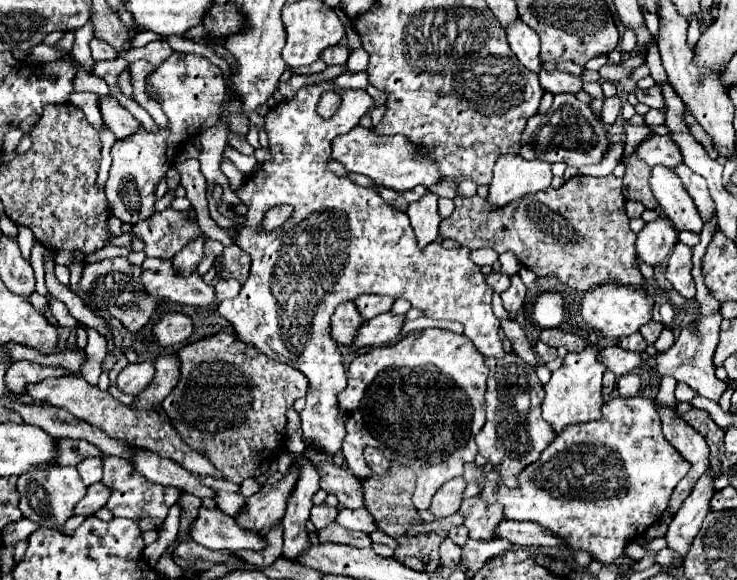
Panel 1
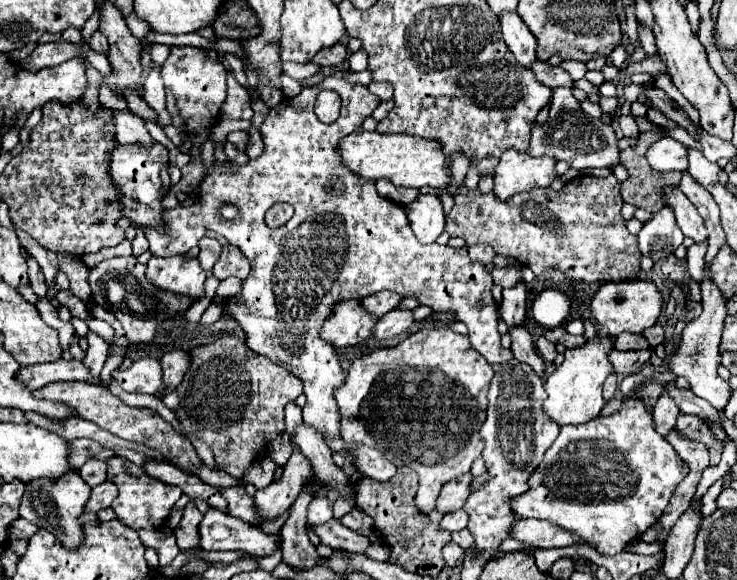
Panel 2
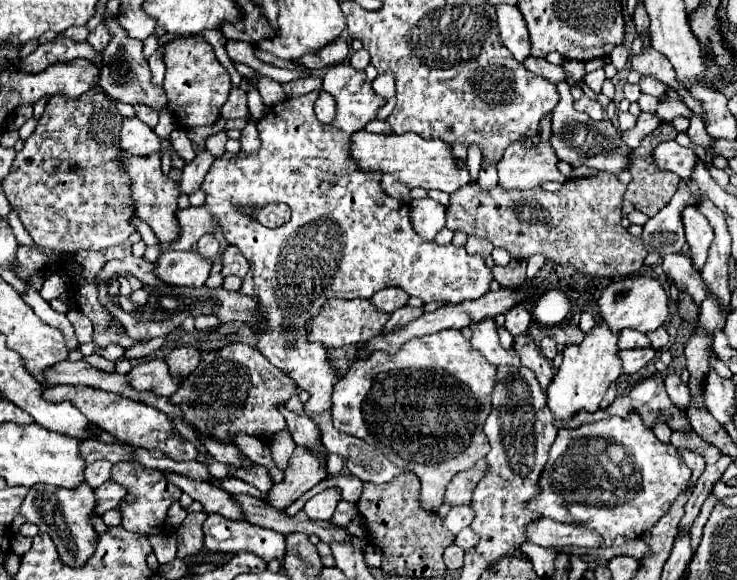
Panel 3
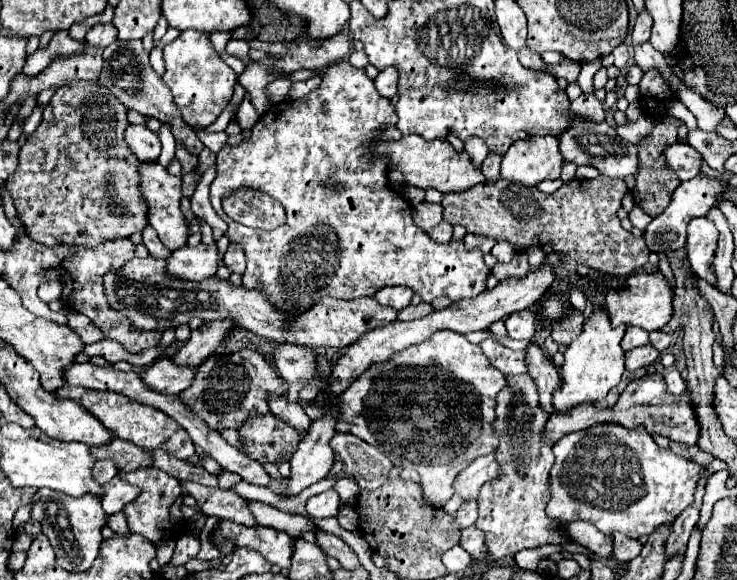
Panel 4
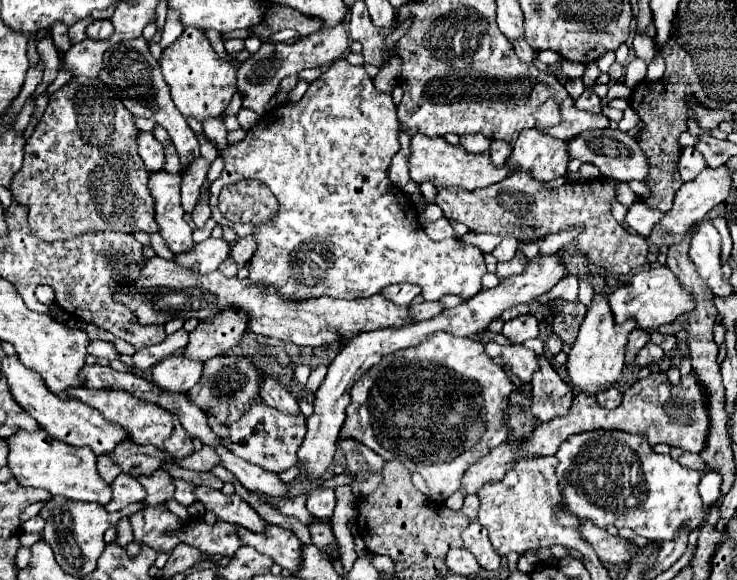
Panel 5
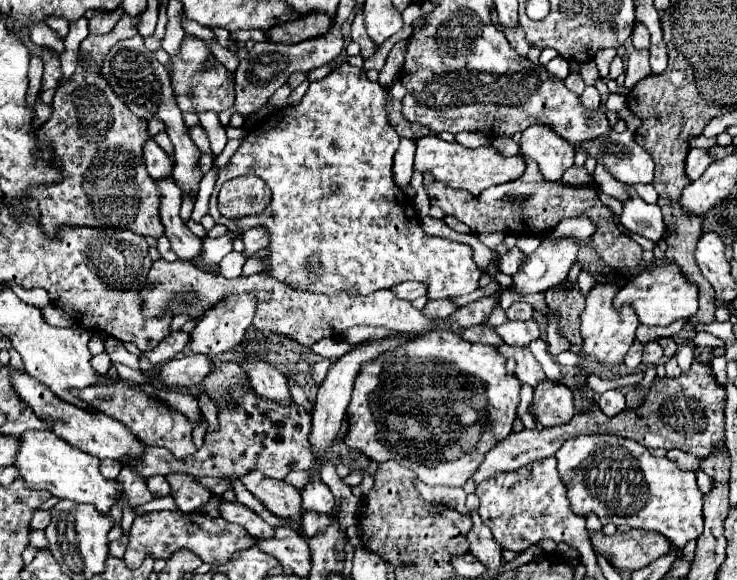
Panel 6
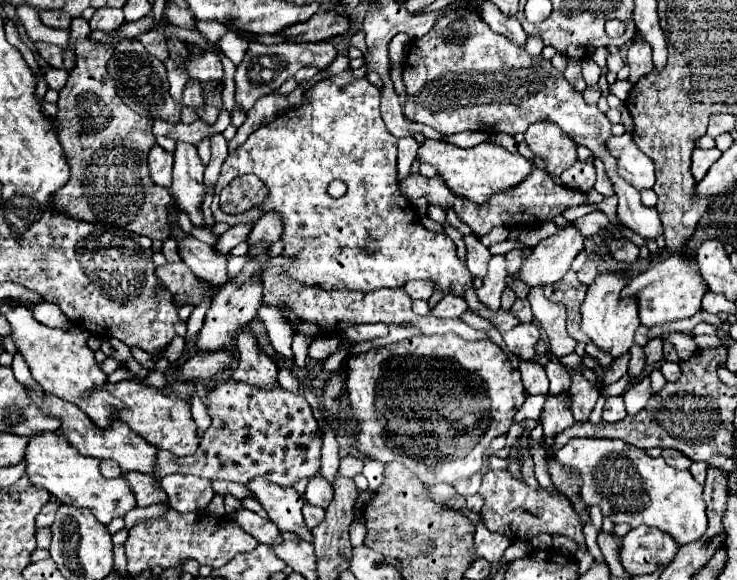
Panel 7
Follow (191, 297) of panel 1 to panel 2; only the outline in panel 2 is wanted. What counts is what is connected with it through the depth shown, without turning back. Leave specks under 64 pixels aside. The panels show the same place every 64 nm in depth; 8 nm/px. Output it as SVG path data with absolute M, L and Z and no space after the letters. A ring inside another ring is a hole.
M150 258L146 264L146 278L158 290L166 290L176 296L188 296L192 300L206 296L206 272L200 268L198 258Z

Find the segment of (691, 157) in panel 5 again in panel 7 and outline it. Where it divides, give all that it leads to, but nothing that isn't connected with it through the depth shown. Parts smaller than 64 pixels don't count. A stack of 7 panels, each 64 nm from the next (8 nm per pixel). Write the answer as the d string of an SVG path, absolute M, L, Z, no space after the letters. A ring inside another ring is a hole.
M696 148L694 152L692 152L692 176L694 176L694 180L696 182L700 182L702 178L704 178L704 174L708 172L708 168L720 158L720 150L718 148L710 148L710 150L700 150L700 148Z

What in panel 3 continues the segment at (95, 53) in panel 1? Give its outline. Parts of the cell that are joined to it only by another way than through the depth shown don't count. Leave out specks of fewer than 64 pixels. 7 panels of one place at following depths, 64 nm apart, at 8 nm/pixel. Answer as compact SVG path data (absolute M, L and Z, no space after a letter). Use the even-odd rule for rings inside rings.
M100 24L100 26L96 26L90 34L88 34L88 44L96 50L96 52L104 52L104 48L108 46L108 42L110 42L110 32Z

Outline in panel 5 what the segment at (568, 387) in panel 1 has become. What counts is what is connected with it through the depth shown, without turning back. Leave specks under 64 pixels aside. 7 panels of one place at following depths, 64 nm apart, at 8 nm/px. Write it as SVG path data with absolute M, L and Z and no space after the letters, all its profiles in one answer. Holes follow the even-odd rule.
M596 294L592 298L592 308L586 312L578 338L572 344L568 352L568 360L566 360L566 372L568 372L572 386L576 388L576 394L586 392L590 396L598 396L600 392L608 390L620 380L622 368L624 368L624 346L626 346L628 334L634 328L636 328L634 320L626 320L624 324L614 322L612 310L604 296Z

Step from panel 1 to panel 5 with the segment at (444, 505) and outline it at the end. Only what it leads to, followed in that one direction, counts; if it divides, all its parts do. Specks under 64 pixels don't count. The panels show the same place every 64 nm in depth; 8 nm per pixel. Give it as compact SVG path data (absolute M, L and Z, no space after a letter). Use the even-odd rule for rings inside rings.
M664 372L650 374L648 378L642 378L634 382L626 392L624 400L620 402L618 408L614 410L604 410L596 404L594 396L588 394L578 394L572 402L572 408L568 416L558 416L556 420L542 422L536 426L534 434L522 442L522 444L500 444L494 448L488 456L472 464L468 472L464 472L462 478L462 490L464 494L476 494L486 482L496 482L502 480L506 470L510 470L516 462L516 458L522 456L548 456L558 450L558 446L572 434L588 432L588 430L624 430L624 432L642 432L646 434L648 442L654 446L658 442L664 442L668 446L678 446L690 452L702 452L706 434L708 434L708 414L706 414L706 402L704 402L704 390L698 384L698 380L688 374L682 376L678 386L670 386L668 378Z

